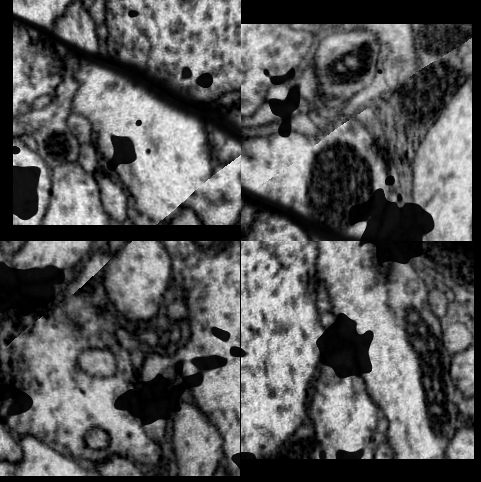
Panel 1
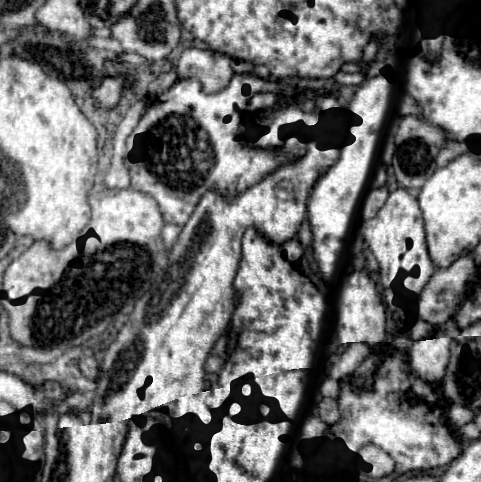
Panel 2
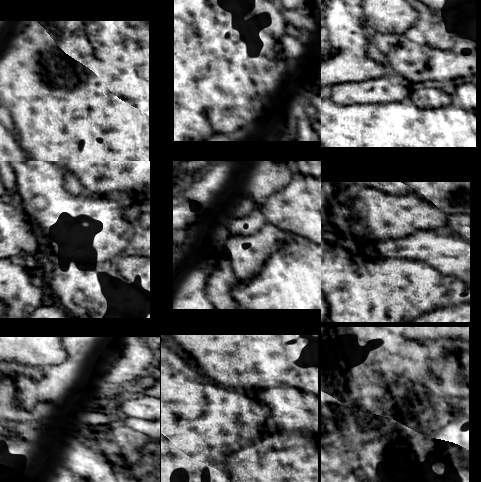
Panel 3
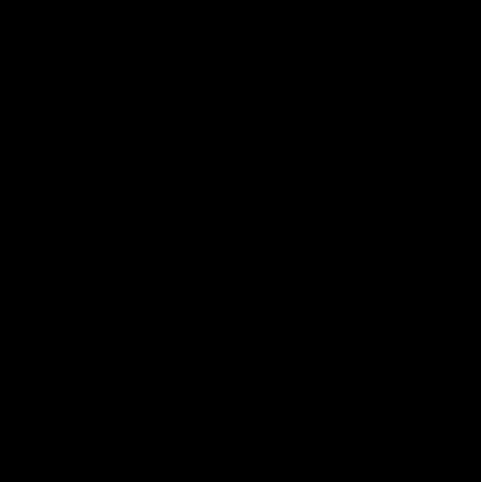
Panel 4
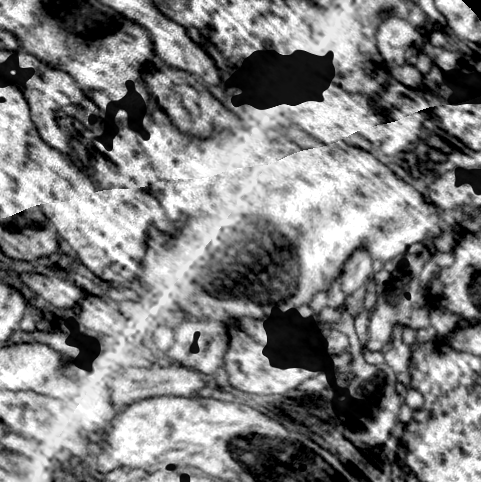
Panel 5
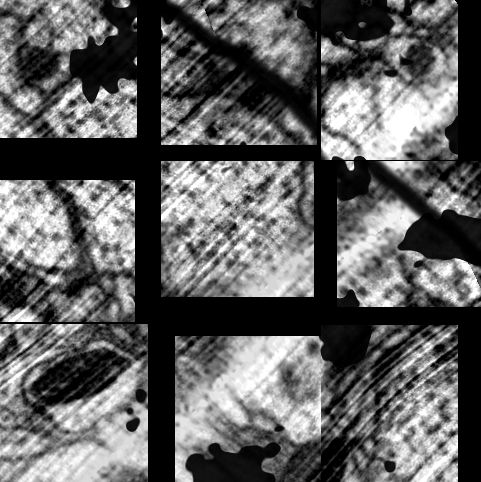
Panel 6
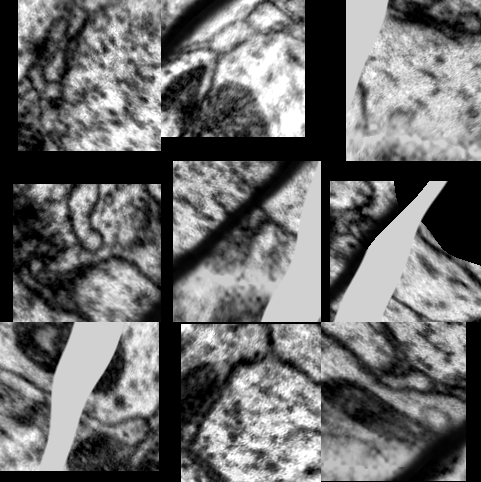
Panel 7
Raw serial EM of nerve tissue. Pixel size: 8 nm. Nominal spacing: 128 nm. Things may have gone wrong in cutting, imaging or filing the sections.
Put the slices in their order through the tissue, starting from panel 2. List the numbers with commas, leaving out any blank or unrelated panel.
2, 1, 7, 6, 3, 5

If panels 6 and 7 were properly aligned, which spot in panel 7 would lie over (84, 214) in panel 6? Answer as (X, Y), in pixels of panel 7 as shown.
(412, 338)

